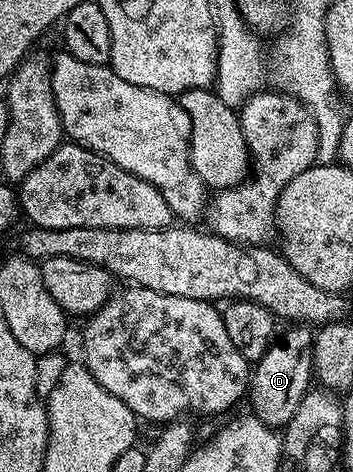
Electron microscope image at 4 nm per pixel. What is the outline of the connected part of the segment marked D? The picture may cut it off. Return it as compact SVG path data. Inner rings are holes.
M294 323L289 328L253 366L248 386L248 402L254 408L251 409L253 416L275 431L281 430L292 415L296 415L304 395L312 388L315 330L306 323Z

